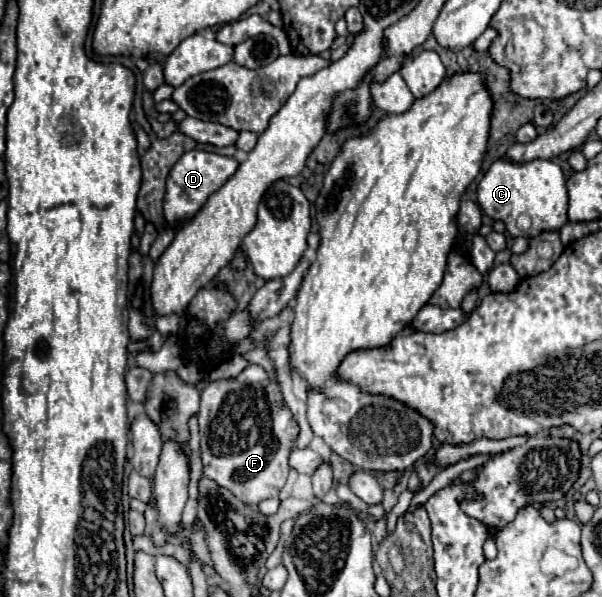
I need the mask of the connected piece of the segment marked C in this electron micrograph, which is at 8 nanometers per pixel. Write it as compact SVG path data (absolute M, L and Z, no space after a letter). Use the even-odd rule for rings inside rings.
M506 156L492 162L488 172L478 184L478 204L480 208L494 220L502 220L510 236L534 238L546 230L560 230L562 224L568 222L568 190L566 180L558 164L550 160L532 160L532 162L512 162ZM518 214L528 214L532 218L532 226L528 232L518 230L516 218Z

